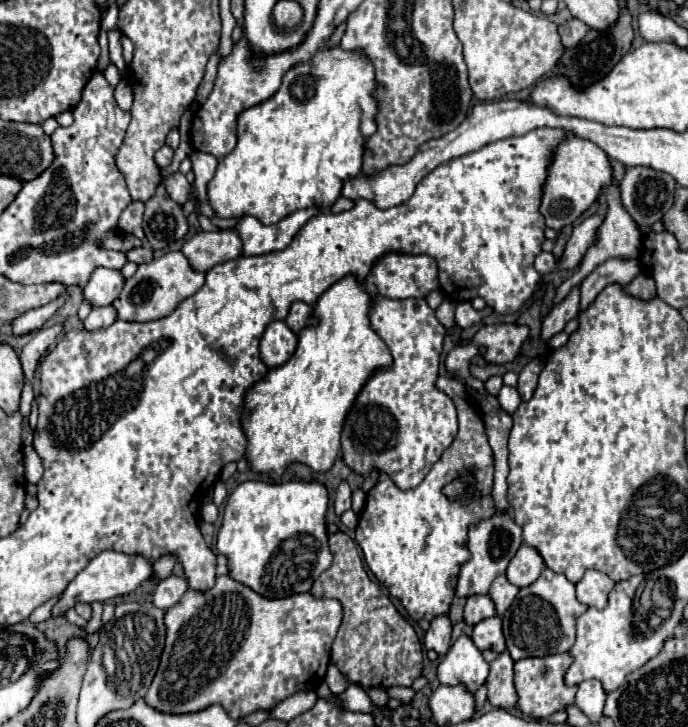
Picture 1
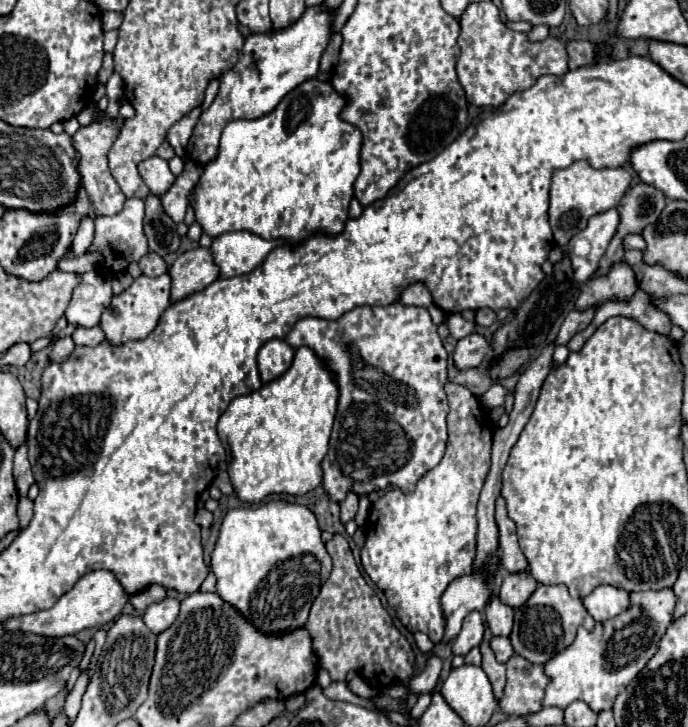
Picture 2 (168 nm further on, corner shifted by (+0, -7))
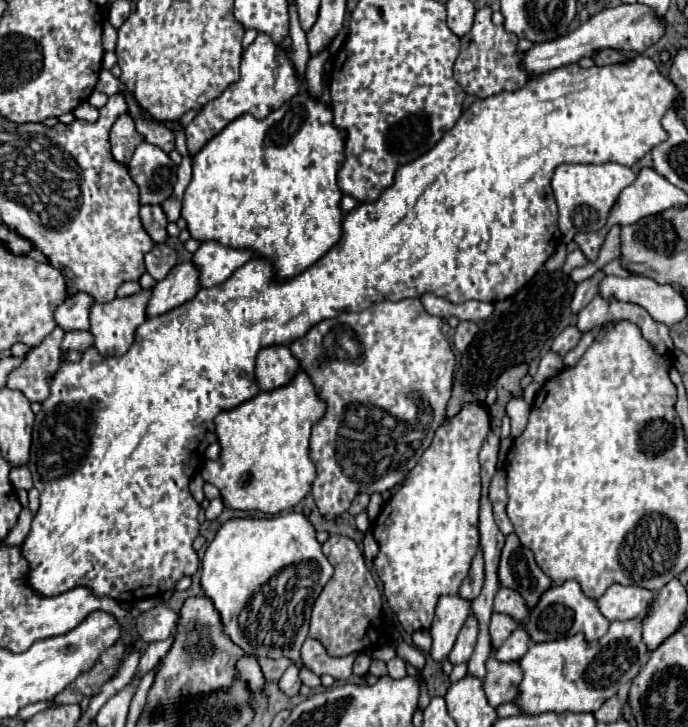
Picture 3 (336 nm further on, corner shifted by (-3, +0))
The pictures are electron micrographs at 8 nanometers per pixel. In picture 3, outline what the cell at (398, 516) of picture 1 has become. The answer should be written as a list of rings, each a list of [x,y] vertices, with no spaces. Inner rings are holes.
[[[463,403],[461,411],[453,417],[445,417],[435,433],[431,449],[423,453],[421,461],[409,471],[399,491],[383,505],[373,537],[379,545],[379,553],[373,559],[373,567],[383,581],[383,593],[389,607],[395,611],[401,627],[407,633],[417,629],[429,629],[435,613],[437,599],[441,595],[455,595],[463,577],[467,577],[475,549],[479,547],[479,499],[481,499],[481,465],[479,451],[487,439],[491,425],[485,405]]]

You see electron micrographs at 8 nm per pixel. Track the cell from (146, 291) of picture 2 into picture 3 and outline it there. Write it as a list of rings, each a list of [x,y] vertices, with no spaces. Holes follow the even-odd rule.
[[[143,289],[135,295],[123,297],[123,299],[113,299],[109,303],[95,303],[91,307],[91,333],[95,335],[95,347],[103,357],[113,357],[113,355],[123,355],[129,351],[129,347],[135,341],[135,331],[137,327],[147,319],[147,303],[151,299],[153,289]]]

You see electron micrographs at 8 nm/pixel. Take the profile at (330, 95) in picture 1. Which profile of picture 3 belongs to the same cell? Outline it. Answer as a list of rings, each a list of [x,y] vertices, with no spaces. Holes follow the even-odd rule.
[[[307,89],[261,121],[249,113],[237,117],[193,157],[193,179],[185,189],[181,209],[191,237],[255,249],[275,265],[279,279],[289,279],[311,267],[343,235],[343,193],[337,187],[337,173],[345,163],[345,139],[347,129],[333,125],[331,105],[313,99]]]

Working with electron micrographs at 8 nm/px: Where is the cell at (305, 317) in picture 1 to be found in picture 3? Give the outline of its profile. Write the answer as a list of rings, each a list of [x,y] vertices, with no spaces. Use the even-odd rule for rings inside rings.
[[[403,299],[403,301],[397,301],[397,303],[381,301],[379,305],[373,305],[371,309],[365,309],[365,311],[359,311],[359,313],[343,311],[343,313],[339,313],[333,319],[323,319],[321,323],[313,325],[303,337],[295,339],[289,345],[291,353],[301,361],[301,369],[305,369],[311,375],[319,397],[323,397],[327,401],[327,413],[313,427],[313,433],[311,433],[311,459],[313,459],[313,463],[317,467],[317,479],[313,483],[311,493],[313,493],[315,503],[317,503],[317,507],[319,507],[319,511],[321,511],[321,515],[325,519],[333,519],[333,517],[341,515],[343,511],[347,511],[351,501],[353,501],[353,497],[357,493],[361,493],[361,491],[365,491],[365,493],[381,493],[381,491],[387,491],[387,489],[393,489],[395,485],[399,485],[407,477],[407,473],[419,463],[423,451],[429,449],[429,445],[431,445],[431,441],[435,437],[435,431],[439,427],[439,421],[443,421],[443,417],[445,417],[445,409],[447,409],[447,403],[449,403],[449,397],[451,397],[455,371],[455,356],[451,345],[447,343],[445,335],[441,333],[441,325],[443,325],[443,319],[429,315],[423,309],[419,299]]]

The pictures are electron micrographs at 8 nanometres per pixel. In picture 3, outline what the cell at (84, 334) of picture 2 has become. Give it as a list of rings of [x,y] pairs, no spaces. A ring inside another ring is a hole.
[[[67,331],[65,339],[61,343],[61,349],[75,349],[75,351],[83,351],[87,345],[93,345],[95,337],[91,331]]]

